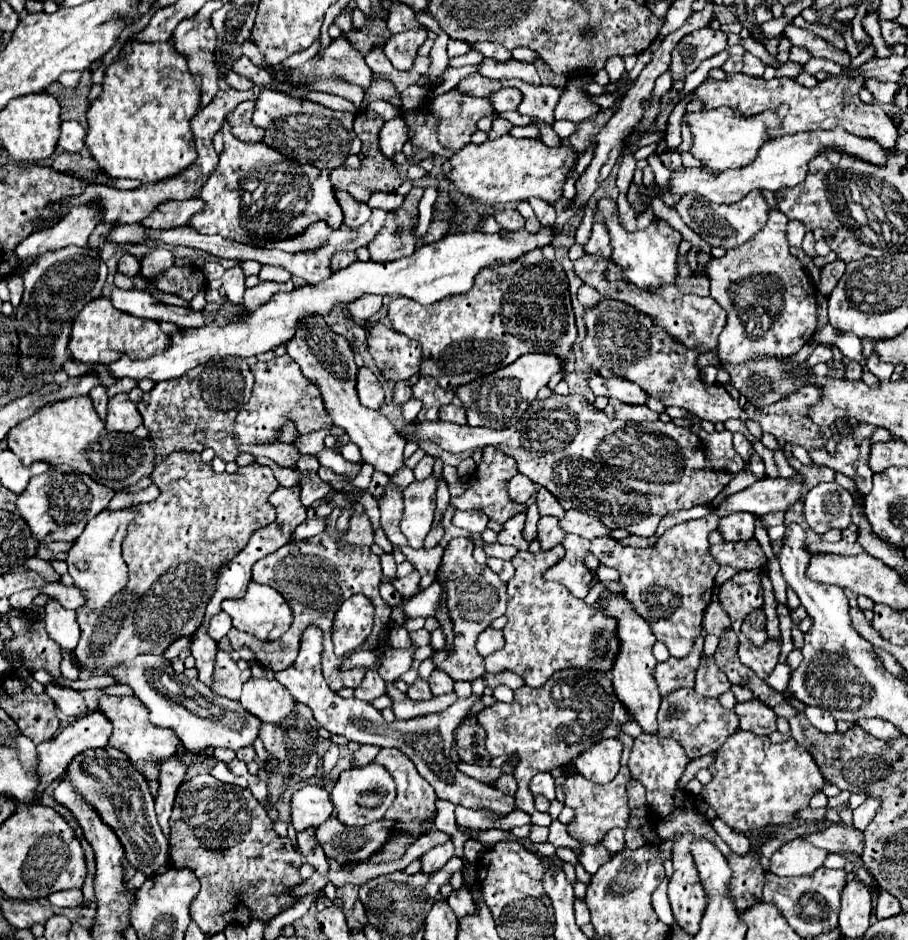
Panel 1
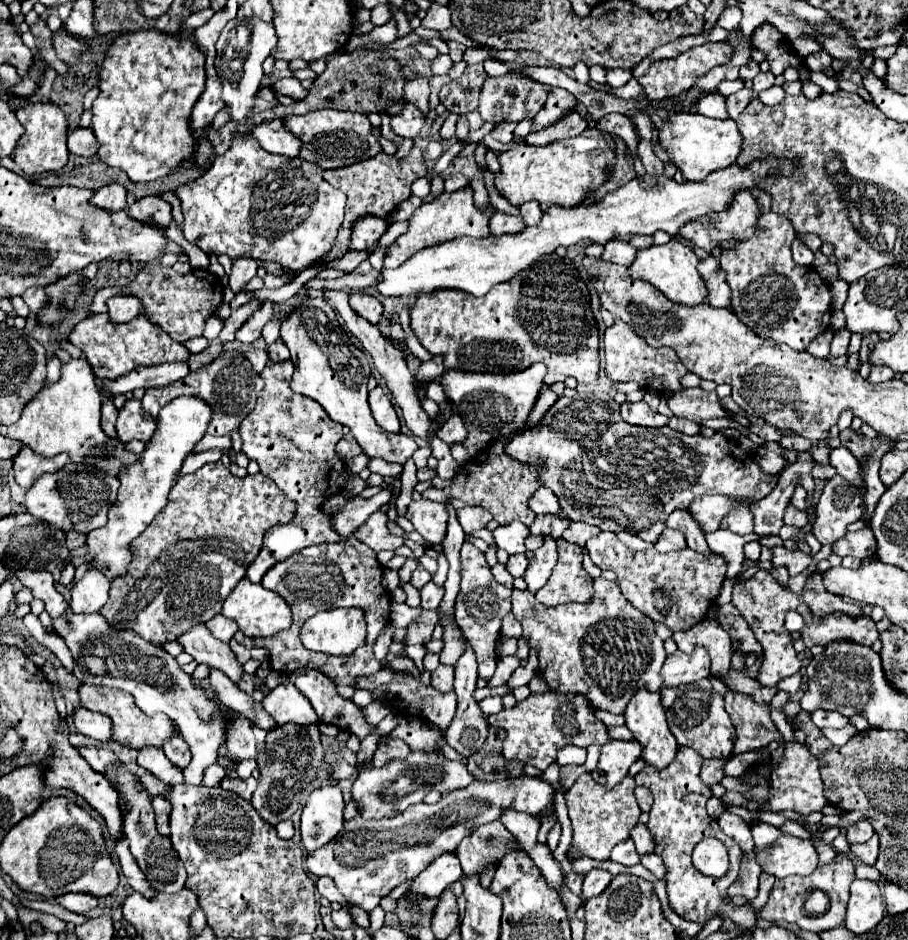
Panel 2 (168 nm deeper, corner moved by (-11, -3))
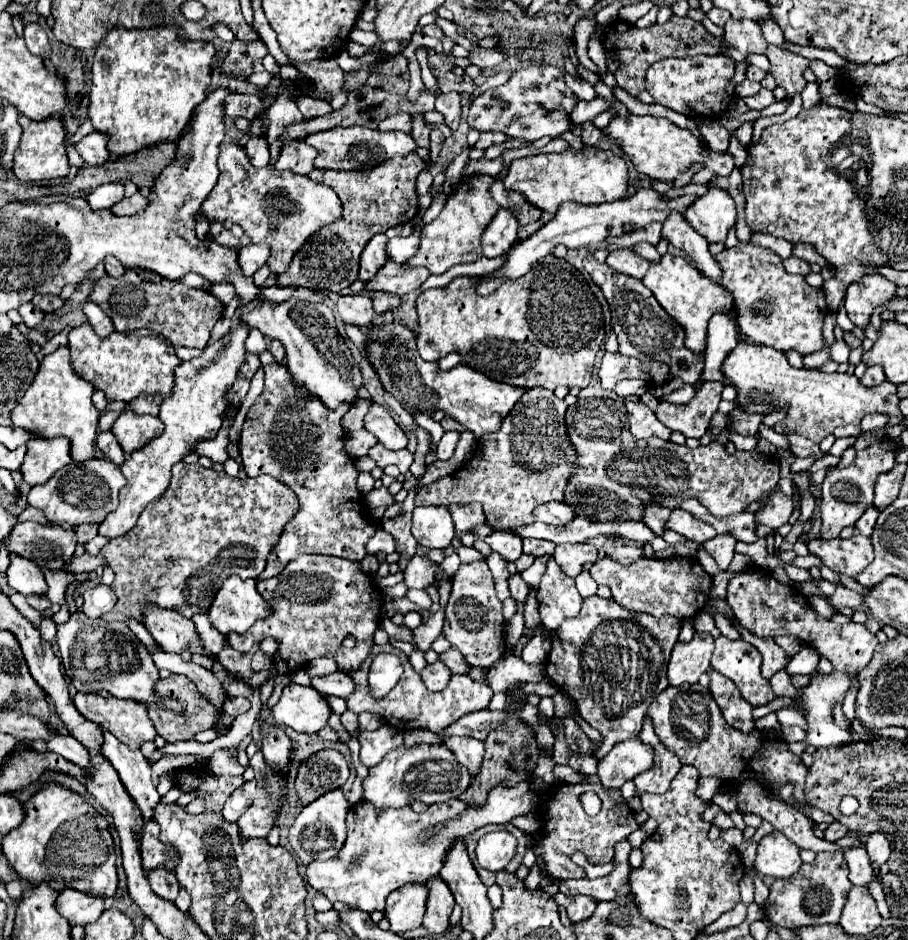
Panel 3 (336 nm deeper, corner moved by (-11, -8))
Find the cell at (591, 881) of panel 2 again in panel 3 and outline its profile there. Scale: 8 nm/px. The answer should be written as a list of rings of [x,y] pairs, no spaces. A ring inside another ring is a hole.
[[[557,892],[557,894],[555,894],[555,900],[557,900],[559,904],[563,904],[563,908],[567,910],[569,920],[571,920],[573,924],[587,920],[587,918],[593,914],[595,906],[597,906],[591,896],[575,896],[575,898],[569,898],[569,896]]]

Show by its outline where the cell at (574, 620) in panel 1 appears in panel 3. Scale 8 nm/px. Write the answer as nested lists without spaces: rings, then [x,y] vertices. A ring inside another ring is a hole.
[[[591,596],[583,600],[577,618],[565,620],[559,630],[549,632],[551,652],[545,674],[559,692],[575,702],[581,718],[603,736],[595,758],[601,760],[617,742],[639,736],[649,704],[669,686],[667,660],[679,630],[681,622],[673,616],[655,618],[629,612],[613,600]]]

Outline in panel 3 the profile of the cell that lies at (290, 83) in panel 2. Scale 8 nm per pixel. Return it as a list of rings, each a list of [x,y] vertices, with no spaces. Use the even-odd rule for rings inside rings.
[[[301,96],[296,101],[297,108],[301,110],[303,118],[309,120],[309,118],[317,118],[317,116],[325,116],[331,112],[331,106],[329,102],[323,102],[323,100],[311,100],[309,96]]]

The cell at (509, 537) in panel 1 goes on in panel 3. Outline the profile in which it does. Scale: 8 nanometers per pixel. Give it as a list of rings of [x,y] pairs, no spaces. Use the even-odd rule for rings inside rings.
[[[493,532],[485,538],[485,542],[507,562],[515,562],[521,556],[521,538],[511,532]]]

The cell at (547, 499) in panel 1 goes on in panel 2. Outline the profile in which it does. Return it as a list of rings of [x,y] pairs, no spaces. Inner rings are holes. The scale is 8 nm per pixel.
[[[537,515],[533,525],[531,525],[531,533],[533,535],[553,535],[553,537],[561,537],[561,533],[569,527],[569,519],[561,517],[561,515]]]

